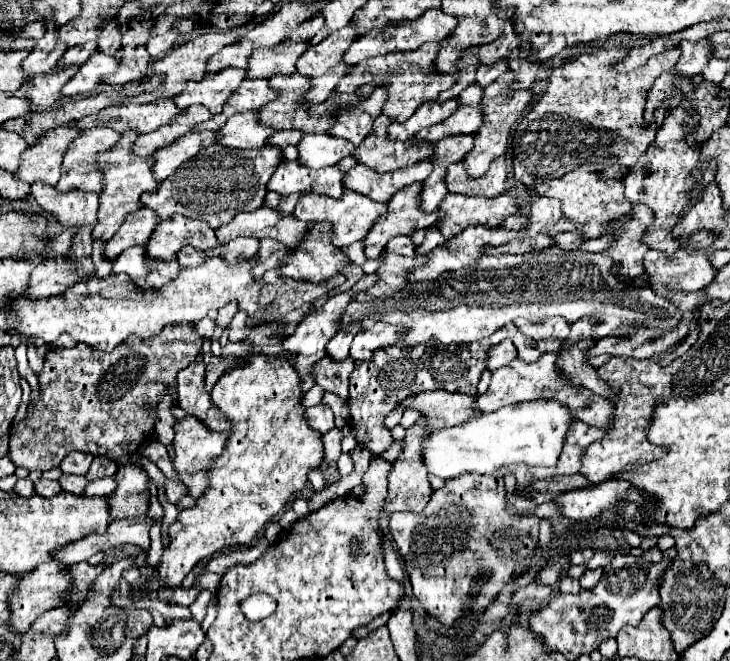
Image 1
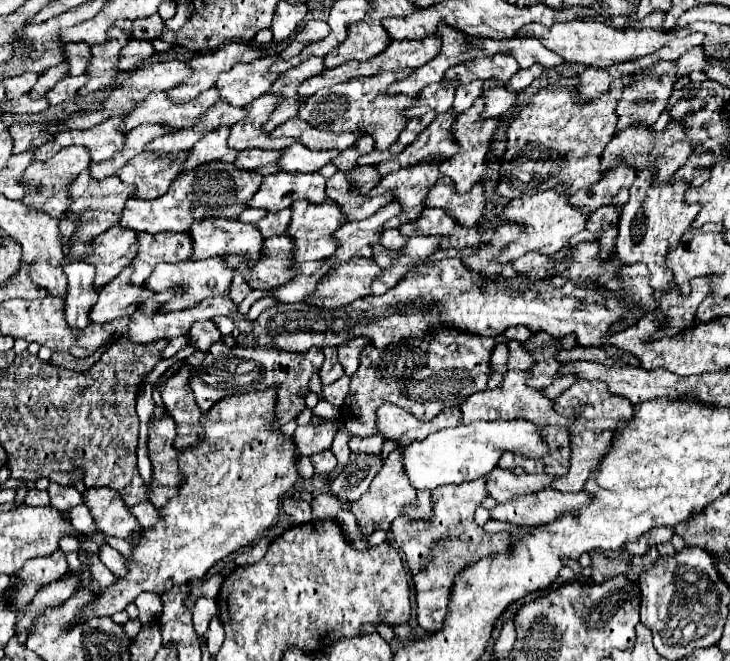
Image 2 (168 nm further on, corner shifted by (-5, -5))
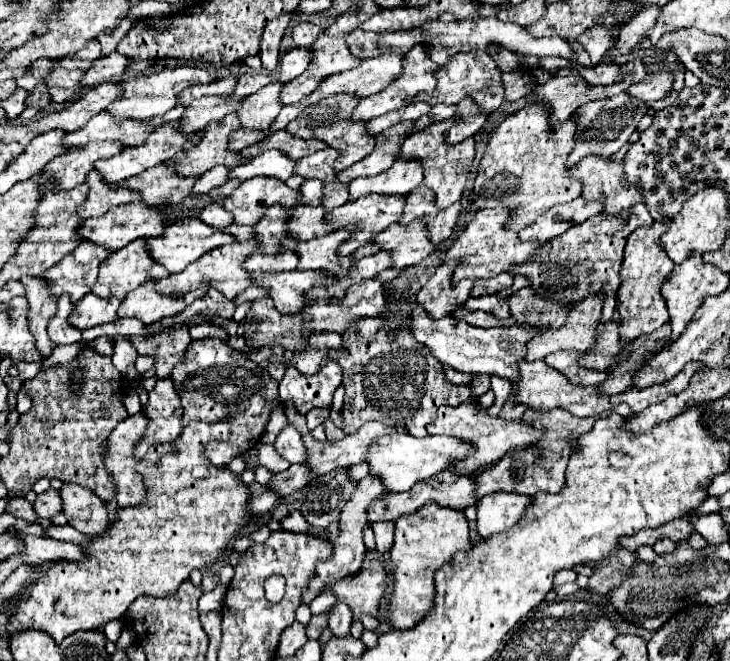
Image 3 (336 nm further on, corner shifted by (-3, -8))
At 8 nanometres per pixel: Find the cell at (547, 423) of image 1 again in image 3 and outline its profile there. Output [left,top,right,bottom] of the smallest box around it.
[367,433,473,493]

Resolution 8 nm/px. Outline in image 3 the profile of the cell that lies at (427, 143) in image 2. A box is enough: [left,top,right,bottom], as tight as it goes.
[349,159,423,199]

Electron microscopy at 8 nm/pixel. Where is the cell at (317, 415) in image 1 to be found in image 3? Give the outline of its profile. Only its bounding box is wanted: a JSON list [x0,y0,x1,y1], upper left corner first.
[275,425,309,463]

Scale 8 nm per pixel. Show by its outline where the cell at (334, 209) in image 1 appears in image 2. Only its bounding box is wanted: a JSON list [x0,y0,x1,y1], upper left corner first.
[287,200,343,264]

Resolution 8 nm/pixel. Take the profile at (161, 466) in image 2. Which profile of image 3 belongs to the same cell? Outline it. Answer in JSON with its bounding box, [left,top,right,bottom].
[107,411,151,507]

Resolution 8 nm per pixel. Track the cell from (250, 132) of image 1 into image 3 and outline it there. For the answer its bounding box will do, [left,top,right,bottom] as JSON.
[121,163,199,205]

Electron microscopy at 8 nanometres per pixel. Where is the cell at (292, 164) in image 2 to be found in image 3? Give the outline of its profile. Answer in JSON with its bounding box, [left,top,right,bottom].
[231,149,295,179]

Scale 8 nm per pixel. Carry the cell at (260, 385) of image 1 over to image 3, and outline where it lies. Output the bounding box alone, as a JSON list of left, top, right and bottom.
[7,417,253,643]

